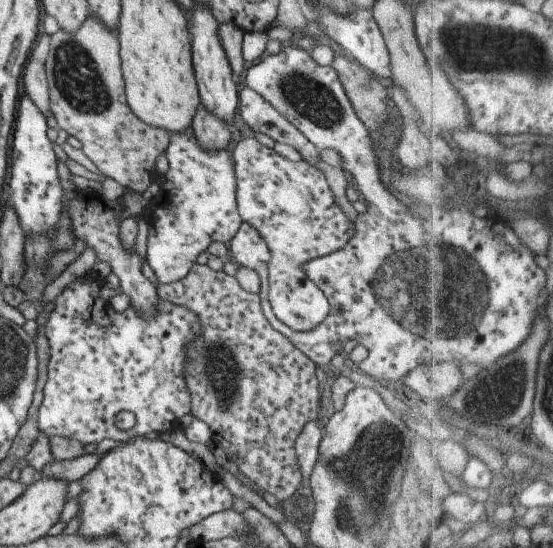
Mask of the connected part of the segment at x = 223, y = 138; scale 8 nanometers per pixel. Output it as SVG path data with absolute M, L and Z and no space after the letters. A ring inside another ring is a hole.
M199 105L192 118L192 127L202 149L225 149L231 138L229 123L203 105Z

